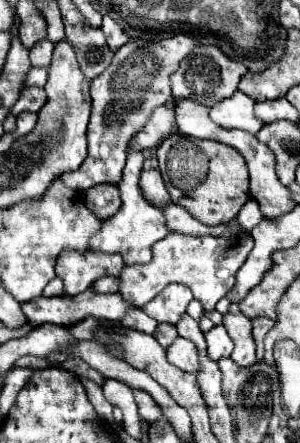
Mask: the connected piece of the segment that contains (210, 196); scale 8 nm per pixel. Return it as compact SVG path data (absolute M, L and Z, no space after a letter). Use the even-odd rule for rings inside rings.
M169 136L157 148L157 160L171 202L183 206L195 220L207 226L229 224L237 216L241 206L249 200L247 164L243 156L227 144L189 136ZM183 186L187 186L187 190L181 190Z

